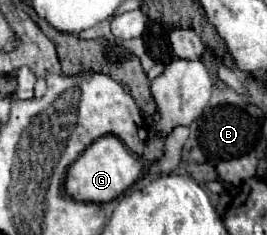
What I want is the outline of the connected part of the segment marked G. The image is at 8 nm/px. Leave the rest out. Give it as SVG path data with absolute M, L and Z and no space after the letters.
M115 135L101 137L93 141L83 155L69 167L65 177L65 193L77 201L93 201L93 203L107 203L119 197L125 189L129 189L139 175L143 173L145 165L139 157L135 157Z

